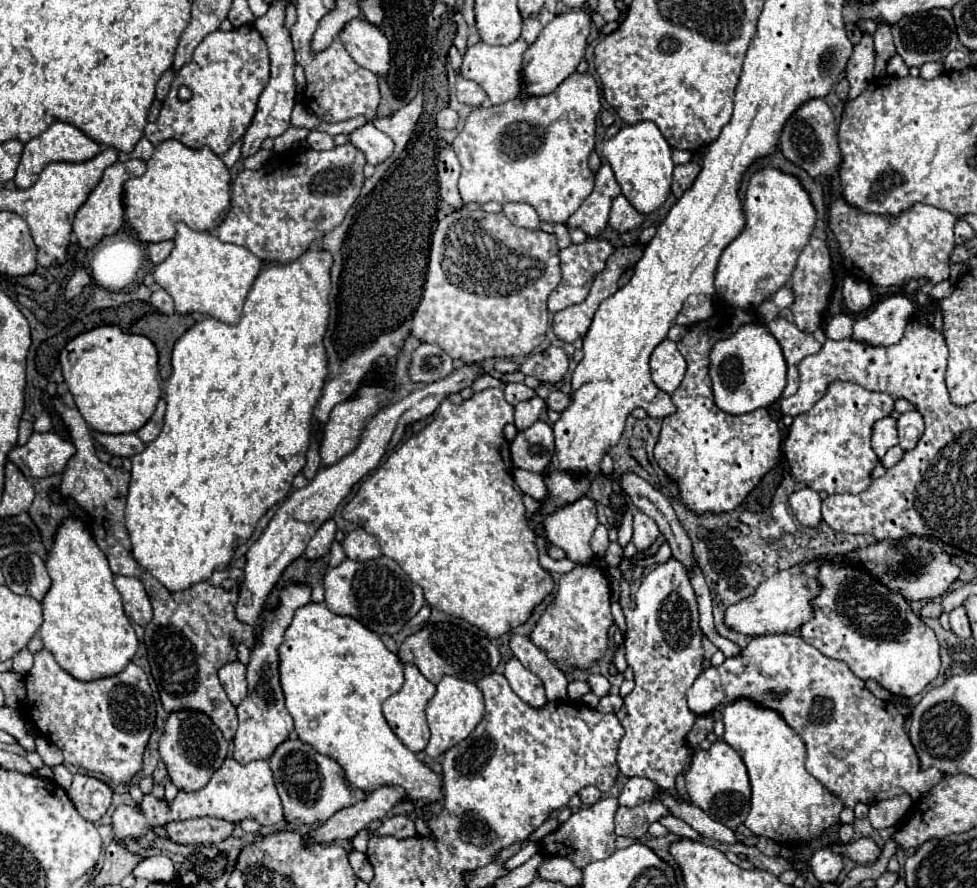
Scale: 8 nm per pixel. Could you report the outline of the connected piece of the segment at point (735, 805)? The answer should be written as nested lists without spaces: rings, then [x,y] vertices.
[[[716,741],[710,749],[700,749],[694,753],[690,771],[686,773],[686,789],[696,807],[700,807],[714,821],[726,823],[730,829],[744,823],[750,811],[750,779],[746,765],[742,757],[724,741]]]

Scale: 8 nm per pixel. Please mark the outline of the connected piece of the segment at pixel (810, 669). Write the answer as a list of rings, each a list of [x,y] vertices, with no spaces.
[[[800,635],[754,637],[738,657],[726,659],[720,667],[704,669],[688,689],[686,697],[688,707],[696,715],[706,715],[718,705],[728,705],[738,697],[750,697],[764,707],[776,709],[784,717],[784,721],[804,739],[808,747],[808,773],[814,775],[830,793],[838,795],[848,807],[854,807],[858,801],[870,805],[904,793],[910,795],[912,801],[918,801],[922,797],[928,797],[930,789],[946,777],[946,773],[936,767],[920,767],[916,749],[904,729],[904,715],[890,701],[874,697],[864,687],[864,681],[858,679],[844,661],[822,655]]]

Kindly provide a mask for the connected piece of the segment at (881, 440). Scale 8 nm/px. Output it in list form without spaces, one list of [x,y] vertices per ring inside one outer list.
[[[886,417],[880,419],[874,429],[872,429],[872,447],[876,451],[876,455],[882,459],[884,453],[892,447],[898,445],[898,433],[896,433],[896,419],[894,417]]]

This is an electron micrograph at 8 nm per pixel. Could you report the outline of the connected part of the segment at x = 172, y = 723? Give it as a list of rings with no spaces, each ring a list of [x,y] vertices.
[[[176,711],[170,713],[164,735],[160,737],[160,757],[168,769],[170,781],[180,791],[198,791],[202,789],[212,773],[224,763],[228,753],[228,741],[222,737],[222,731],[214,727],[210,717],[198,713],[198,711]]]

